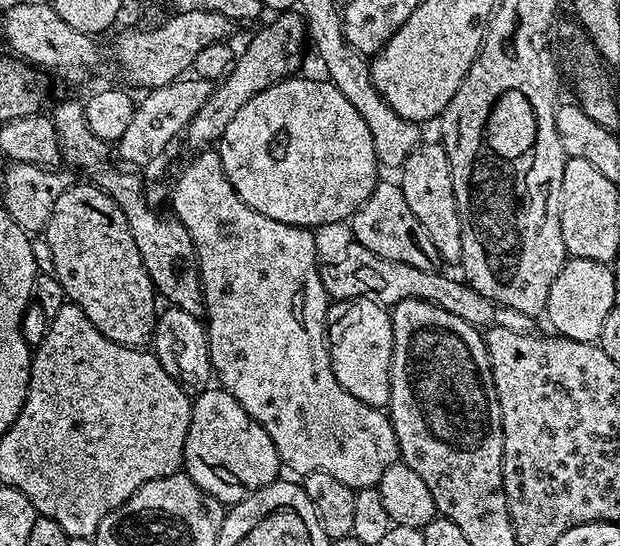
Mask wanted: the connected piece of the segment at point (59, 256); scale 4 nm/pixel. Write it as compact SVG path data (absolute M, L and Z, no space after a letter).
M90 181L76 182L59 197L53 205L52 215L47 221L47 251L51 254L50 270L61 285L64 296L79 306L81 313L93 321L93 325L109 341L117 341L126 347L146 348L155 334L157 318L157 292L143 264L137 241L125 221L125 213L101 188Z

